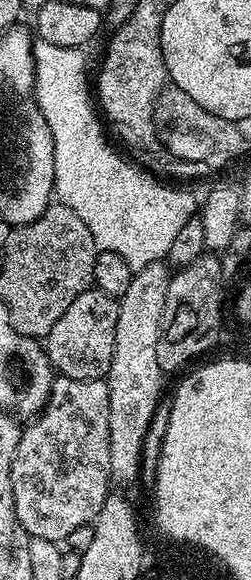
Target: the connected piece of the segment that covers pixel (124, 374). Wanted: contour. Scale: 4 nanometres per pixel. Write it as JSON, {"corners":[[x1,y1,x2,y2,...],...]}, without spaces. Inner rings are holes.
{"corners":[[165,263,149,264,135,271,128,290,118,300,118,317,116,318,116,350,112,354,112,366,108,383,110,385,110,414,108,418,108,442,110,443,110,475,115,481,130,484,137,481,142,466,142,447,152,422,152,414,158,405,159,396,163,395,162,379,164,373,156,358,158,341,158,323,164,314,164,302,168,298,171,269]]}

